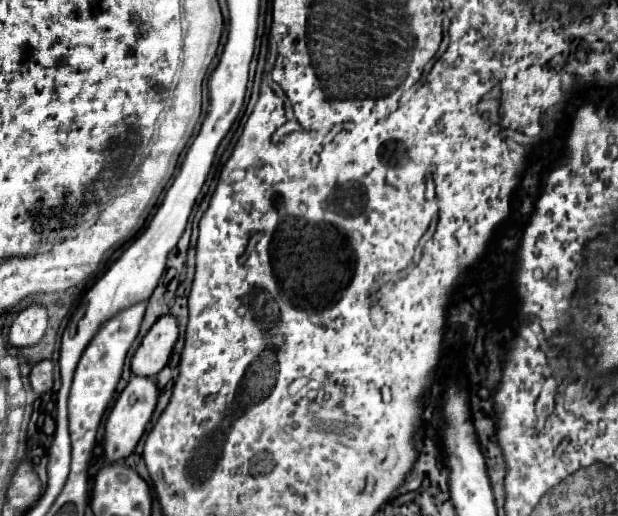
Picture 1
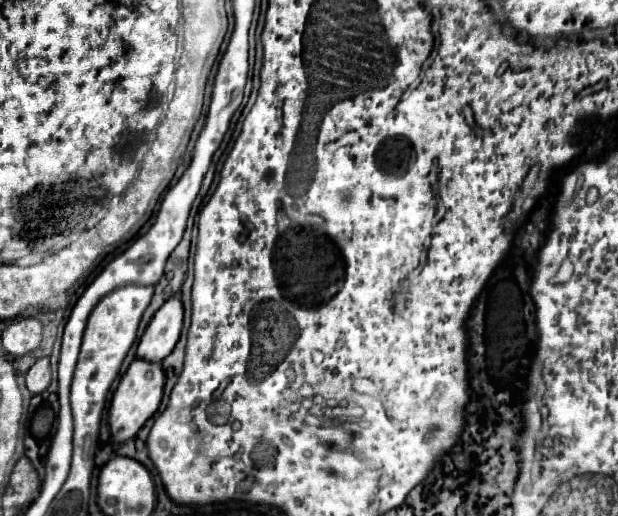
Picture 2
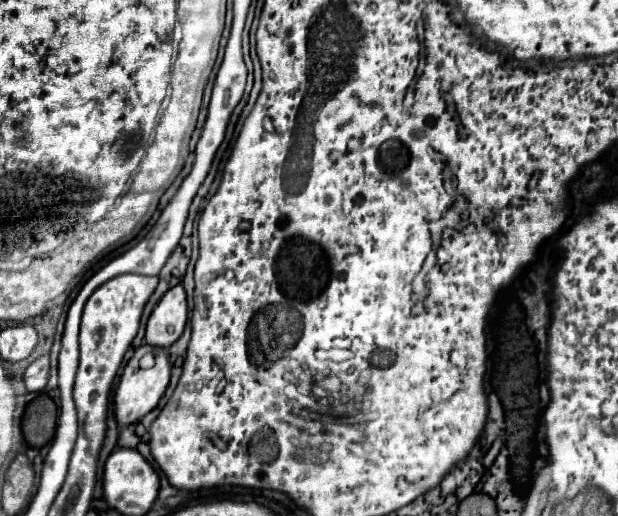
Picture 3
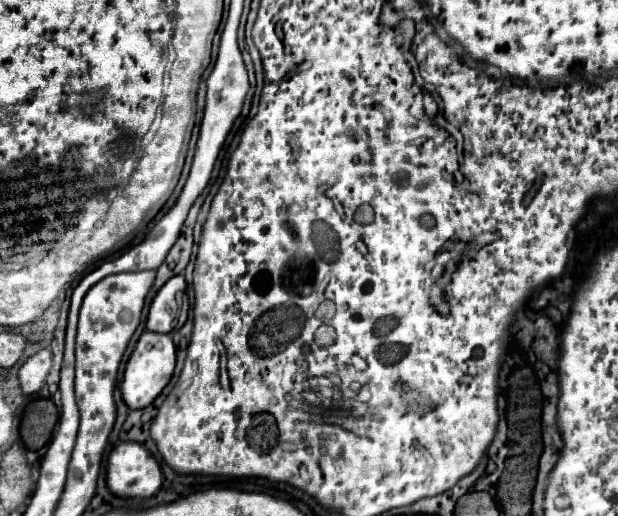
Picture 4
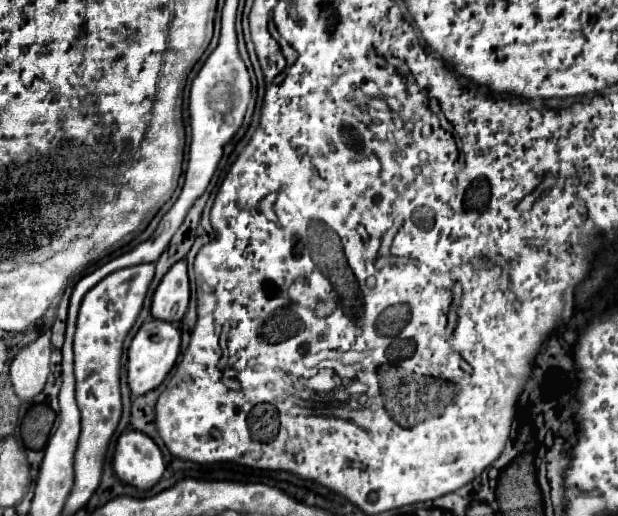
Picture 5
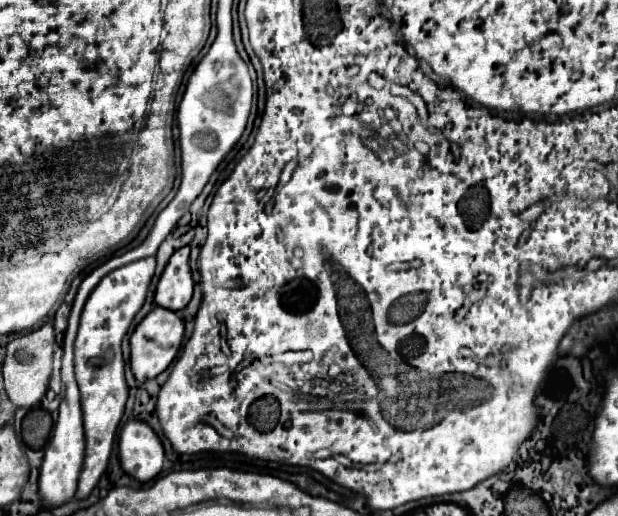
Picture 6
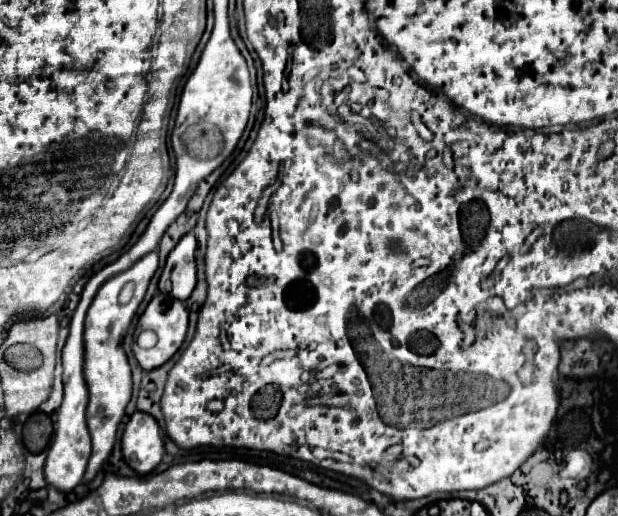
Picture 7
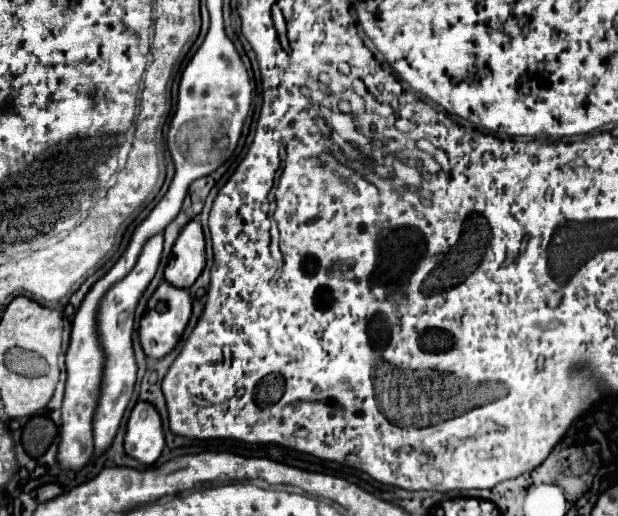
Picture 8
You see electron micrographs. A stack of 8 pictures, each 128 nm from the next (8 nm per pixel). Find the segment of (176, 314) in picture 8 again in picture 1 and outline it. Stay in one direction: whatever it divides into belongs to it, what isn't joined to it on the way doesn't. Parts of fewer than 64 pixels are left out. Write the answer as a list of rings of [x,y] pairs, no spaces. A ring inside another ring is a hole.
[[[132,374],[130,376],[126,388],[116,398],[116,402],[114,402],[114,406],[112,406],[110,414],[108,414],[108,420],[106,420],[104,454],[106,454],[106,460],[108,462],[124,460],[128,454],[134,452],[140,436],[146,430],[146,424],[152,418],[152,412],[156,408],[158,396],[160,396],[160,390],[158,390],[158,384],[156,384],[154,378],[150,378],[150,376],[138,376],[138,374]]]

